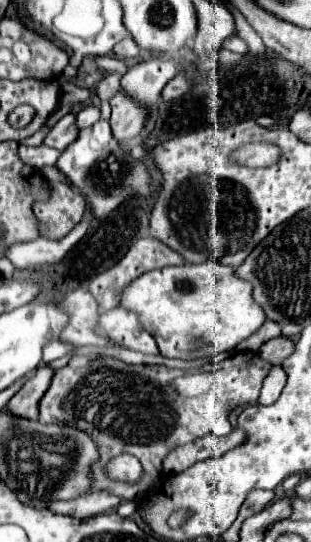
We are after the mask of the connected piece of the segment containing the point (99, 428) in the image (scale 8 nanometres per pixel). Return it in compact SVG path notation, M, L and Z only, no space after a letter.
M237 352L223 362L207 364L203 368L215 378L209 392L195 398L185 398L173 386L173 380L181 376L181 370L171 370L165 366L133 366L99 354L73 356L67 366L55 372L53 382L39 404L39 420L47 424L67 422L95 434L101 444L101 468L115 456L133 454L143 466L143 476L139 482L119 484L107 478L103 470L103 474L95 476L95 486L91 492L105 488L121 496L121 500L135 500L161 480L163 460L171 450L195 442L207 434L227 436L231 432L231 424L227 420L229 410L235 404L257 404L263 380L271 368L273 366L259 354Z

